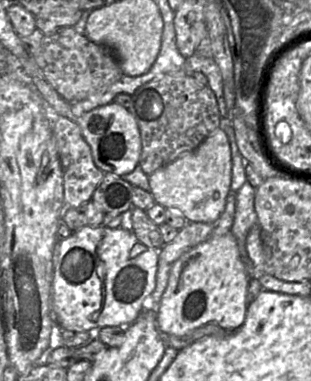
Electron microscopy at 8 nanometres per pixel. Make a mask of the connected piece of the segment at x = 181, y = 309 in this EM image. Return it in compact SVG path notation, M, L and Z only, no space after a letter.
M231 232L199 243L183 253L172 265L168 285L158 305L157 328L161 333L174 336L184 336L205 324L217 324L226 331L238 329L246 318L249 281L249 265L241 257Z

